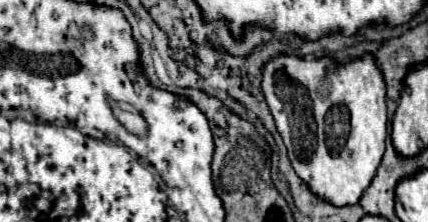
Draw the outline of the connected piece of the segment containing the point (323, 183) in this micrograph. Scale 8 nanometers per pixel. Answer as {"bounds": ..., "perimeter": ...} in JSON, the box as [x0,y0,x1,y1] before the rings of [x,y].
{"bounds":[261,53,387,205],"perimeter":[[[279,53],[277,57],[273,57],[271,61],[267,61],[263,65],[263,81],[261,81],[261,89],[263,95],[267,99],[267,105],[273,113],[277,131],[281,133],[287,149],[289,149],[289,159],[291,165],[295,169],[295,173],[303,179],[303,183],[309,185],[309,189],[313,193],[317,193],[319,197],[325,197],[325,201],[333,203],[333,205],[351,205],[353,201],[359,201],[361,193],[369,187],[369,181],[373,179],[373,173],[377,171],[377,165],[381,163],[383,151],[385,151],[385,137],[387,137],[387,97],[385,97],[385,79],[383,79],[383,71],[379,69],[375,57],[371,53],[365,53],[361,57],[355,57],[347,63],[339,63],[337,59],[323,55],[323,57],[315,57],[315,59],[305,59],[305,57],[297,57],[297,55],[287,55],[287,53]]]}

